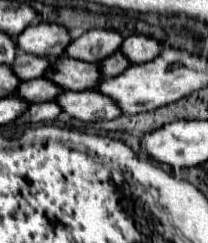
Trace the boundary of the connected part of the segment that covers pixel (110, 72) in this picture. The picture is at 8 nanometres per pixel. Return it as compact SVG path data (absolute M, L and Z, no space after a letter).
M117 51L109 59L103 59L99 65L101 65L103 77L117 77L131 65L131 61L125 55L121 55L121 51Z

